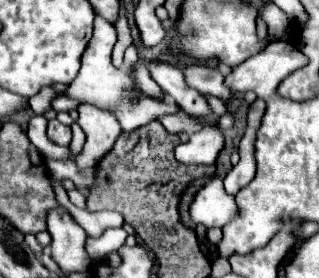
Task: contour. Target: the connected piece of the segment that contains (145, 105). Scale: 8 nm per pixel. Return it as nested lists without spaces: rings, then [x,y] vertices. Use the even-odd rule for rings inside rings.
[[[96,16],[92,40],[88,42],[88,48],[82,56],[82,68],[80,68],[76,80],[66,88],[64,94],[78,100],[78,102],[86,102],[86,104],[92,104],[104,112],[110,112],[112,116],[116,116],[116,120],[120,122],[120,126],[126,132],[136,130],[136,128],[140,128],[152,120],[158,120],[164,115],[178,112],[180,110],[178,104],[174,104],[172,100],[166,102],[166,100],[158,100],[154,96],[146,96],[144,92],[136,90],[136,84],[128,76],[128,72],[114,68],[114,64],[112,64],[114,42],[116,42],[114,26],[108,24],[106,20],[102,20],[100,16]]]

